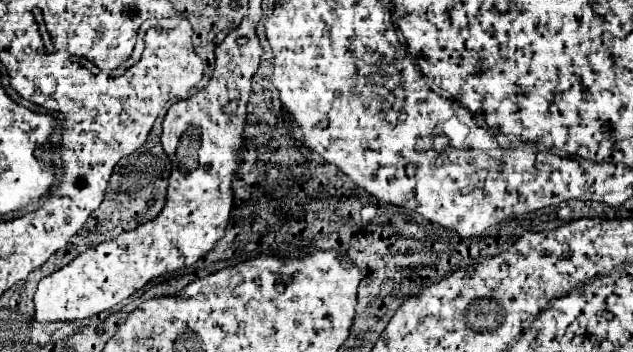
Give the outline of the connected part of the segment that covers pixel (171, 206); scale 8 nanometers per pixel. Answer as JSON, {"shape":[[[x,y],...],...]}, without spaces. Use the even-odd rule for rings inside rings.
{"shape":[[[236,30],[236,32],[228,34],[228,38],[216,48],[214,76],[210,78],[206,88],[202,88],[202,92],[198,92],[182,102],[176,102],[166,112],[166,118],[162,124],[162,128],[164,128],[162,148],[170,158],[172,172],[168,178],[168,194],[166,194],[166,204],[164,204],[162,212],[154,220],[138,226],[136,230],[122,232],[118,238],[102,242],[96,248],[82,252],[68,266],[42,278],[38,284],[38,290],[34,294],[34,306],[36,306],[34,318],[38,322],[42,322],[42,324],[58,322],[58,320],[70,322],[70,320],[82,320],[82,318],[100,314],[104,310],[110,310],[116,304],[120,304],[122,300],[130,298],[136,290],[144,288],[150,280],[196,264],[224,236],[224,228],[228,224],[232,202],[234,202],[232,182],[236,178],[236,172],[240,166],[240,154],[244,150],[242,132],[246,126],[246,104],[248,104],[248,96],[252,90],[250,84],[252,84],[254,72],[260,66],[260,56],[262,56],[262,46],[252,44],[256,40],[258,38],[252,32]],[[96,270],[100,270],[102,274],[98,276]]]}

